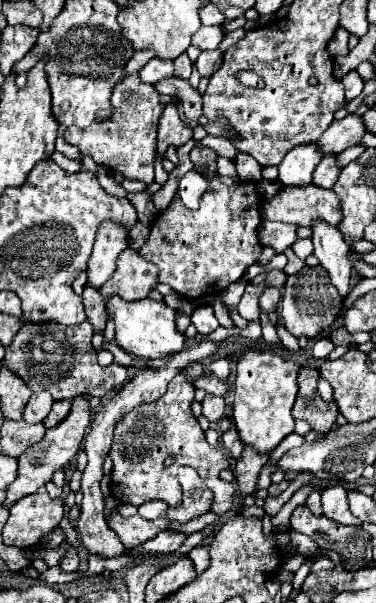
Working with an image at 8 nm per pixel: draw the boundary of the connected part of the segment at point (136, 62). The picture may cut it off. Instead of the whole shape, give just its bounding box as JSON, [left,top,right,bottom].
[124,50,154,74]

